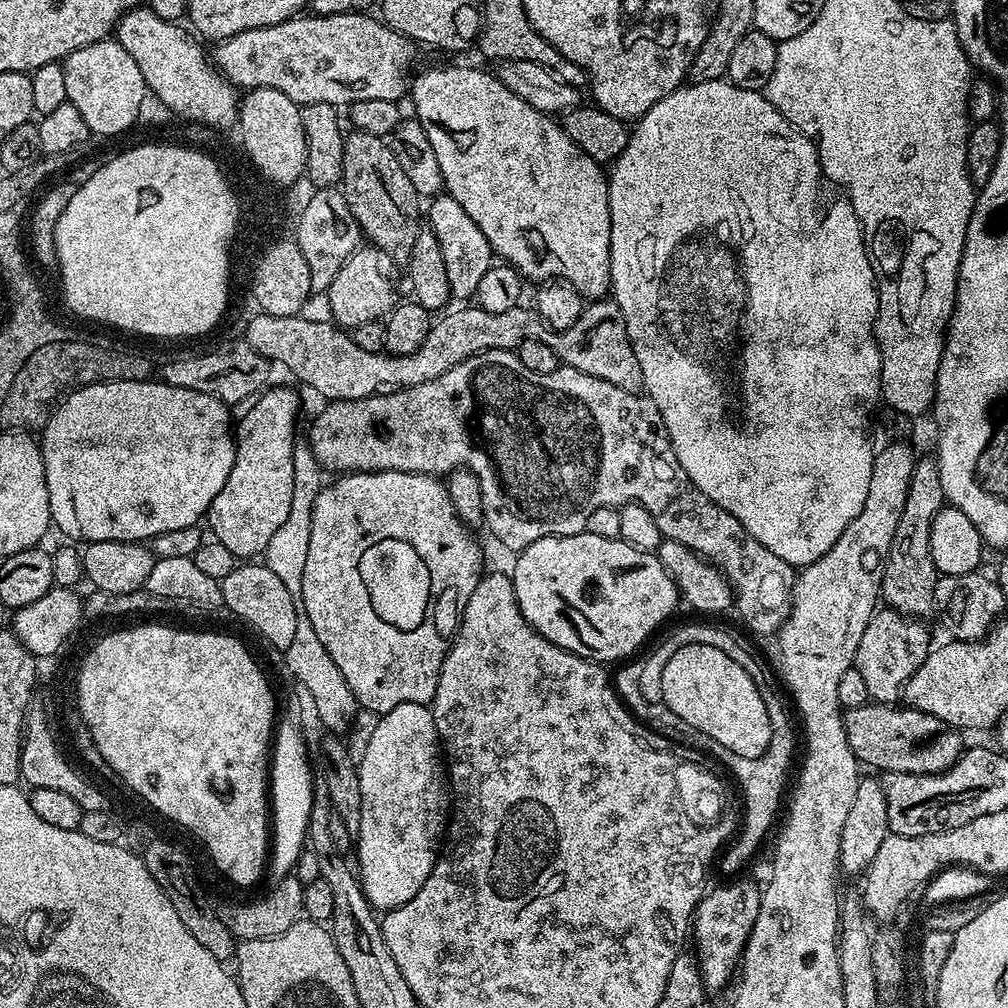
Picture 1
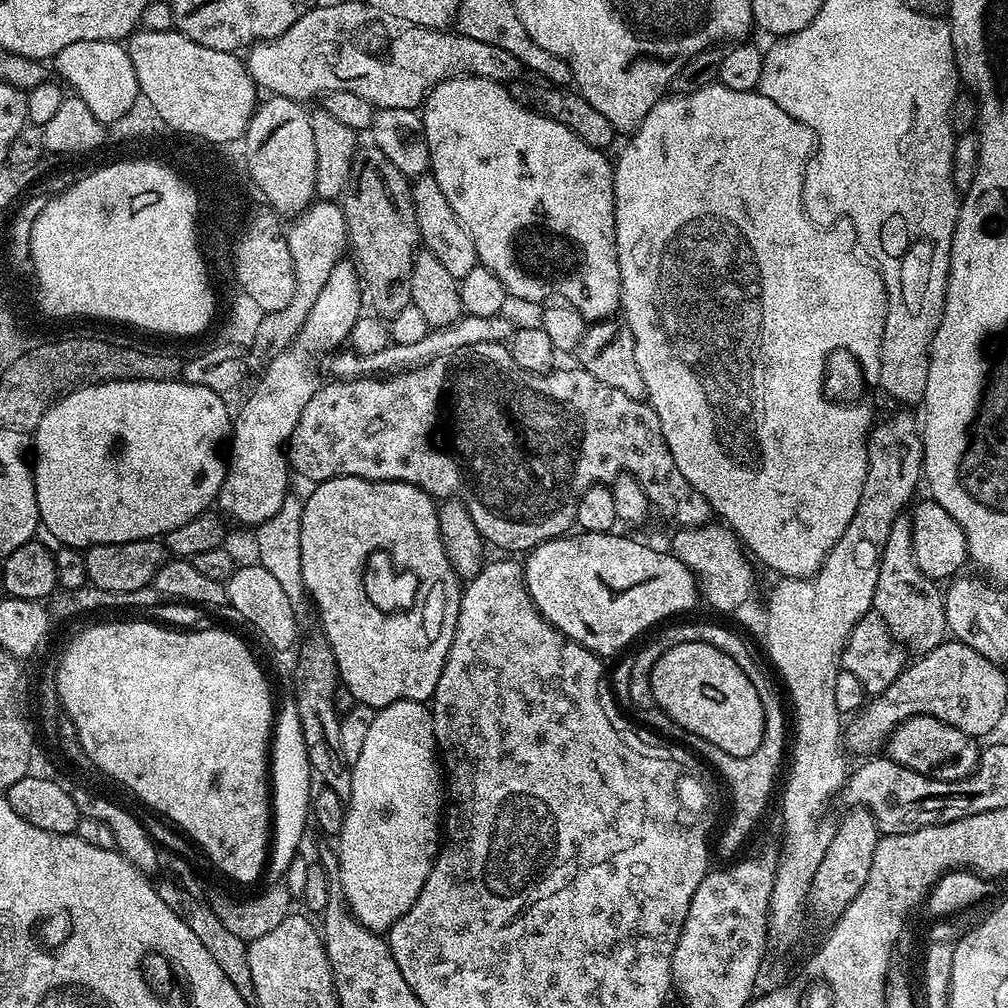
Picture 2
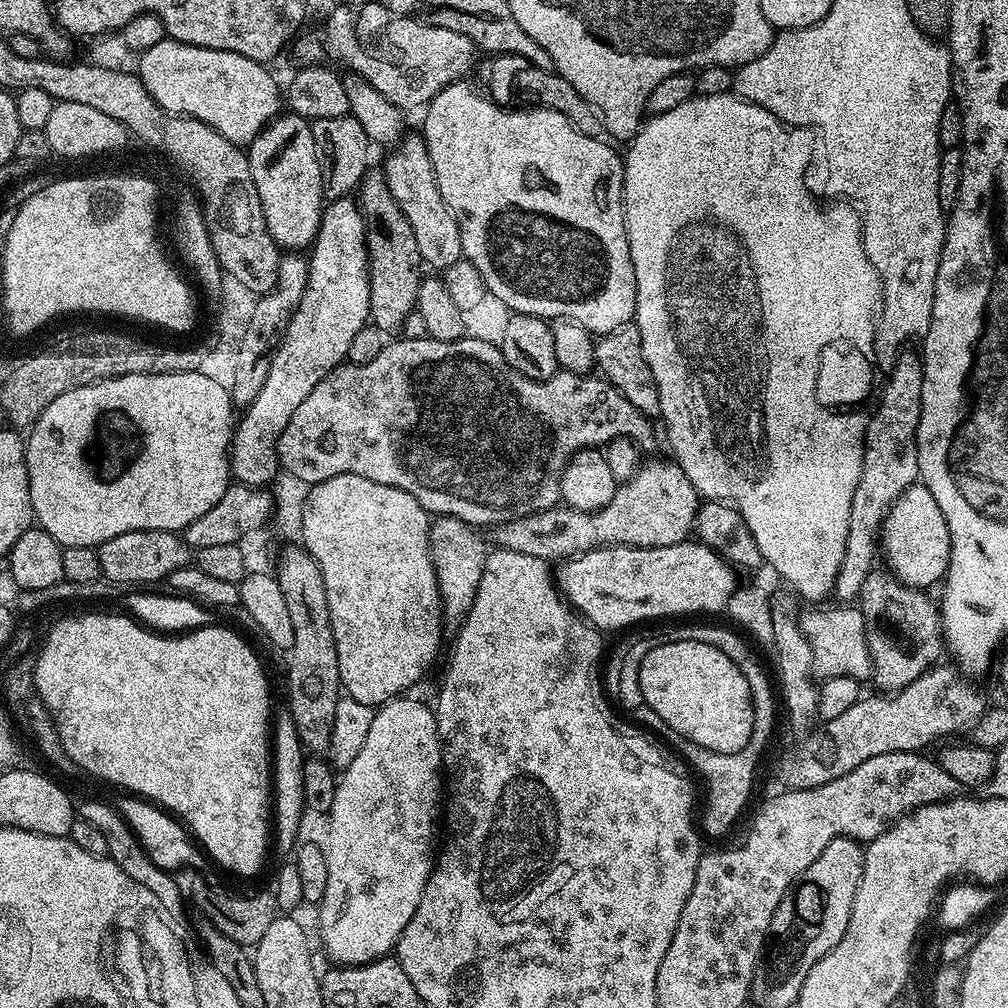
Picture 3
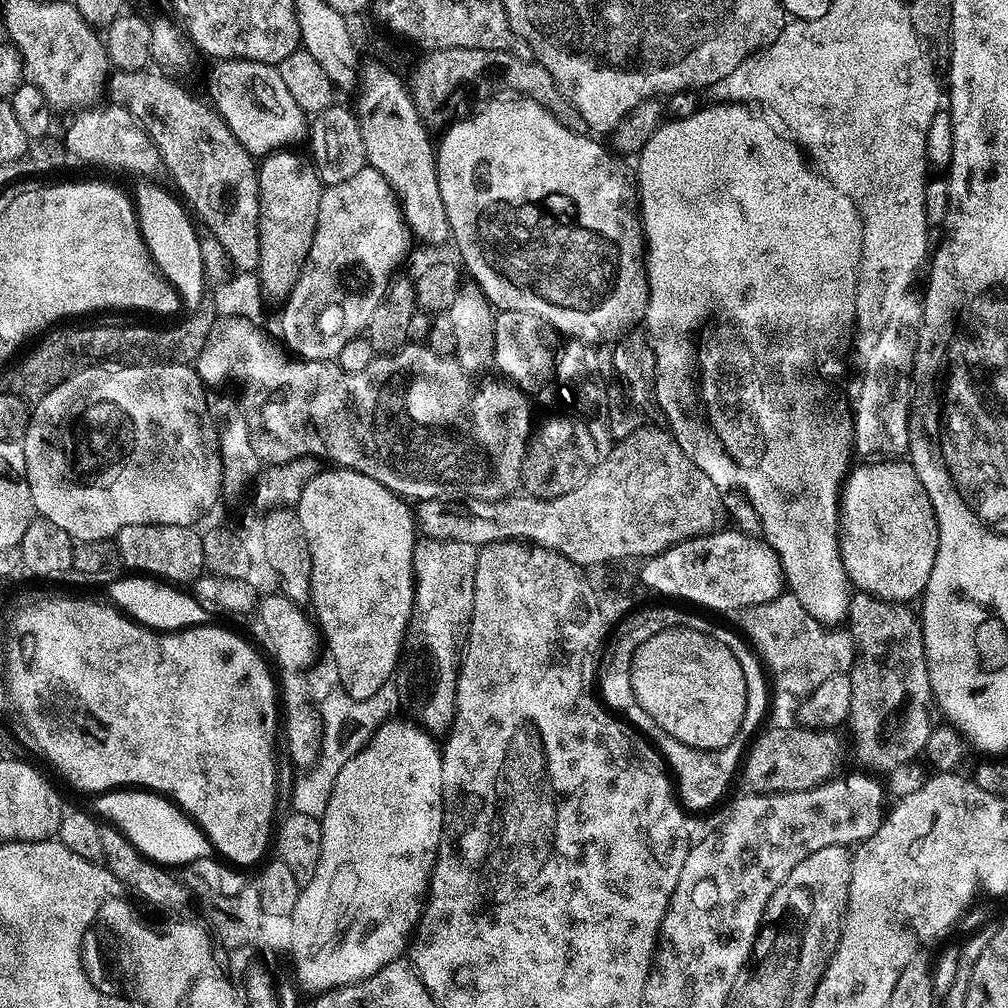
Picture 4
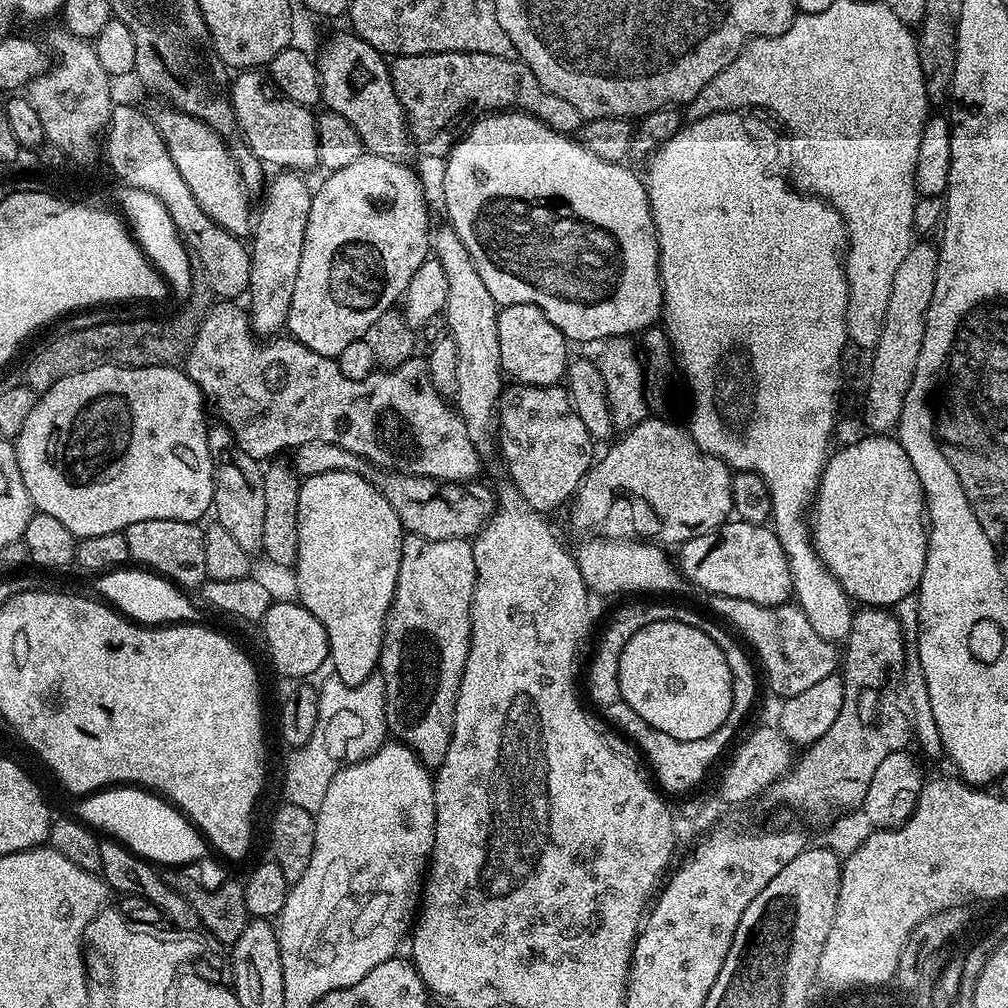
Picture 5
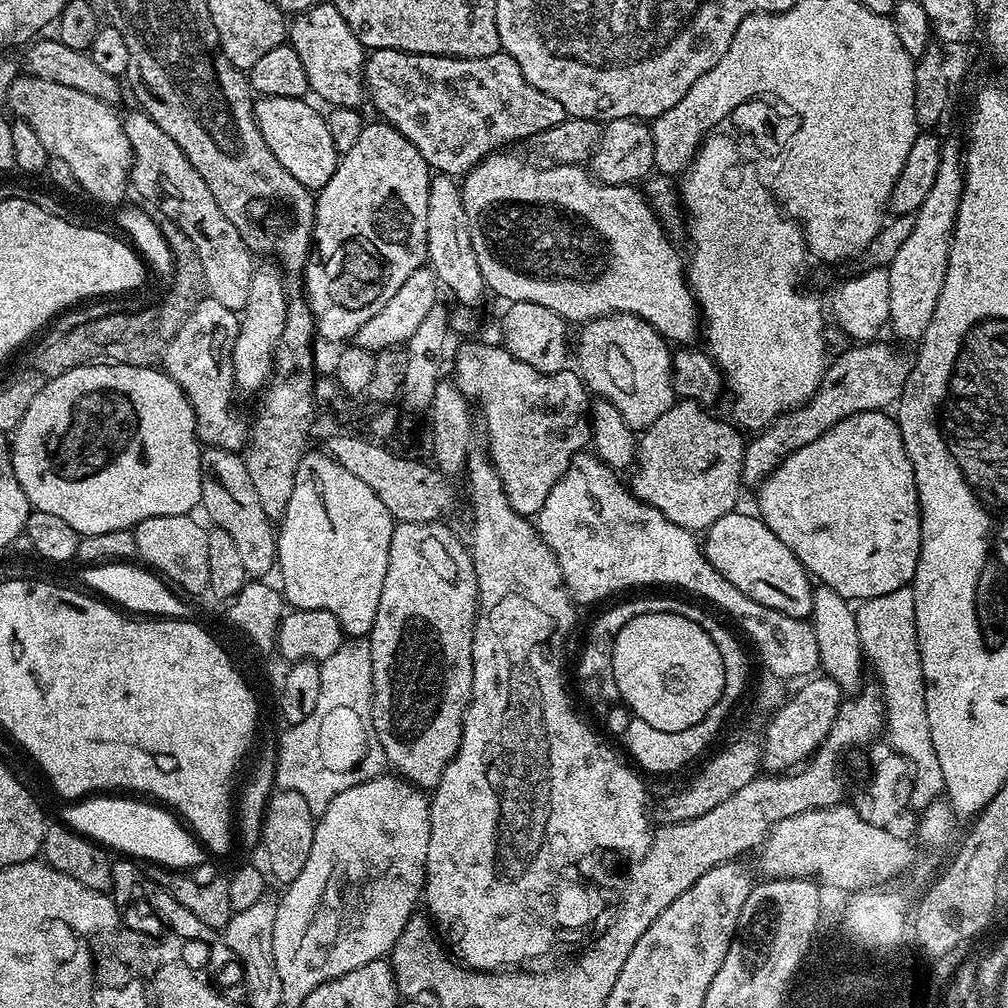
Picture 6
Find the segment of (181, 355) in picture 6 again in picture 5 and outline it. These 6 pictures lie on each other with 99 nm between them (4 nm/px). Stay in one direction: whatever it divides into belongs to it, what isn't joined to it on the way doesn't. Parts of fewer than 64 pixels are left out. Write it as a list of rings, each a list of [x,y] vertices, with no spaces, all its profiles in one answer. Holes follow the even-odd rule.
[[[220,302],[213,306],[208,315],[196,332],[196,336],[191,341],[191,347],[186,353],[186,371],[190,379],[200,387],[205,401],[217,412],[219,423],[225,428],[232,431],[232,436],[236,440],[237,446],[246,454],[250,454],[250,458],[261,462],[271,461],[279,452],[287,450],[295,450],[298,446],[302,446],[306,442],[330,442],[334,446],[342,446],[342,450],[350,450],[350,454],[361,456],[363,460],[375,466],[380,470],[390,472],[405,472],[408,476],[428,476],[431,480],[441,482],[472,482],[477,479],[476,476],[480,472],[480,456],[476,453],[478,448],[477,441],[472,439],[472,435],[466,430],[466,422],[460,417],[460,413],[445,397],[440,395],[435,384],[432,383],[432,375],[428,373],[425,361],[420,358],[413,358],[402,362],[402,366],[397,368],[389,368],[387,370],[375,370],[369,373],[366,379],[355,381],[342,374],[337,361],[331,356],[323,356],[314,350],[310,350],[304,344],[299,344],[297,340],[285,338],[285,340],[276,340],[280,338],[272,338],[267,342],[261,342],[254,335],[250,323],[250,317],[243,307],[240,308],[236,302]]]

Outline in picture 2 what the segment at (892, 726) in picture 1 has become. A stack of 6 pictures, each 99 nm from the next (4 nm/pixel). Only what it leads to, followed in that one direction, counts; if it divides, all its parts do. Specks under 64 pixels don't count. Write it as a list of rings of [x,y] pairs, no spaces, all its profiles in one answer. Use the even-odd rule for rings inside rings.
[[[912,716],[892,732],[886,745],[887,759],[898,762],[935,780],[964,780],[980,761],[982,751],[977,737],[966,734],[933,716]]]

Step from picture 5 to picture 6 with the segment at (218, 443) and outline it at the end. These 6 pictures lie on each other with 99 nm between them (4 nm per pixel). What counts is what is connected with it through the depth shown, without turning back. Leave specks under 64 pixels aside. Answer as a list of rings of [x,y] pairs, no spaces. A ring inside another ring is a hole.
[[[205,447],[200,454],[200,471],[202,494],[200,502],[203,511],[208,511],[211,523],[217,528],[226,530],[236,544],[242,561],[242,567],[250,578],[268,578],[277,571],[276,533],[274,522],[262,510],[262,502],[254,490],[254,482],[250,482],[250,470],[246,470],[243,455]]]

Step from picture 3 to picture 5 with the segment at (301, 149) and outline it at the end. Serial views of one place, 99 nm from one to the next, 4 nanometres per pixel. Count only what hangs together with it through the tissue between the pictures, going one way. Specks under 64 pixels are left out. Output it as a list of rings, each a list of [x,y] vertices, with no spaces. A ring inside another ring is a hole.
[[[280,170],[277,176],[267,181],[268,193],[264,196],[264,205],[258,208],[254,220],[254,231],[250,236],[250,282],[246,293],[246,311],[250,317],[252,331],[257,337],[268,338],[279,328],[283,329],[288,323],[290,302],[294,298],[294,282],[298,279],[298,265],[302,262],[302,246],[306,238],[306,222],[312,205],[313,189],[303,180],[301,173],[296,170]]]

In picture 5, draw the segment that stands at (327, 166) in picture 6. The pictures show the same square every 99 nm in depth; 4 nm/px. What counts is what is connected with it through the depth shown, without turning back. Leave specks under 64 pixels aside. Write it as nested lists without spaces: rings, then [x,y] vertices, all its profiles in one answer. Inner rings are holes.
[[[240,70],[230,84],[232,109],[236,115],[236,128],[244,135],[243,143],[248,151],[256,155],[265,165],[277,164],[280,170],[305,170],[318,164],[318,138],[316,137],[316,116],[307,107],[295,104],[281,95],[280,89],[263,71]]]

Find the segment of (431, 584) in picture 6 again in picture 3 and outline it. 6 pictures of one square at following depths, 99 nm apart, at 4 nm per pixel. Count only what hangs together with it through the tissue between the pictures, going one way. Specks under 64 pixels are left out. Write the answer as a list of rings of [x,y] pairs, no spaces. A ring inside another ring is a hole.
[[[436,516],[431,521],[428,537],[430,538],[430,550],[432,551],[432,564],[436,568],[436,585],[440,591],[440,602],[442,605],[442,616],[453,626],[464,623],[468,616],[470,606],[474,606],[474,594],[478,594],[478,582],[482,582],[482,570],[486,566],[489,545],[484,545],[484,540],[473,525],[462,522],[457,516]]]

